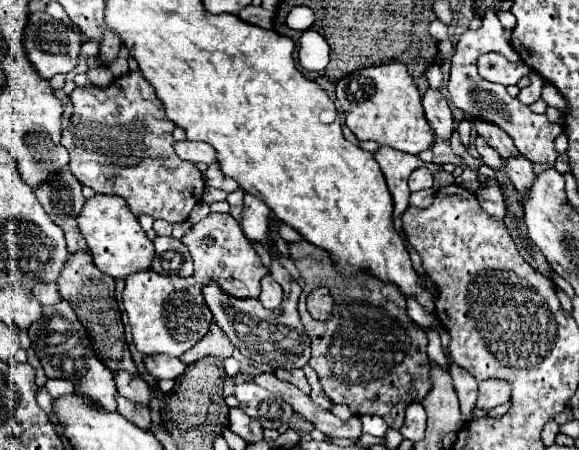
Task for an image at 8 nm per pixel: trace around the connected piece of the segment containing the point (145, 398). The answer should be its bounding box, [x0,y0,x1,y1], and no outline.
[114,371,150,407]

